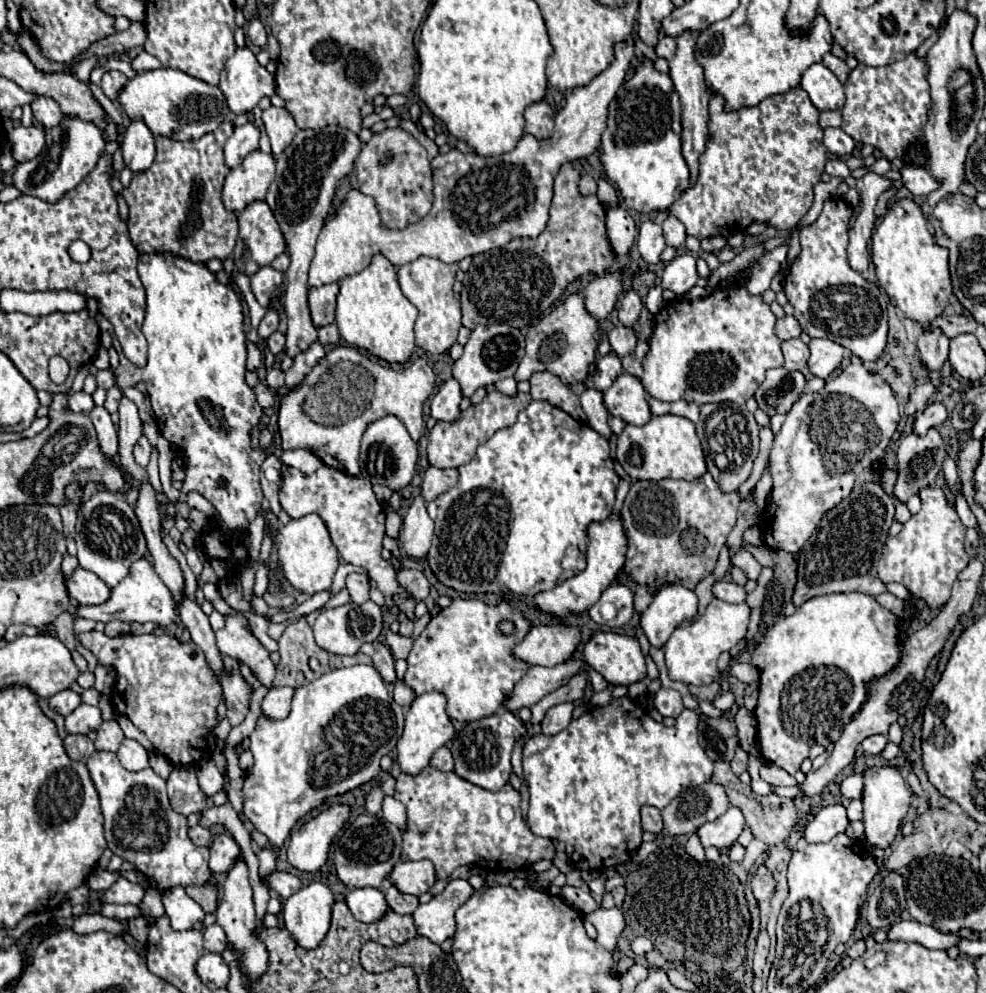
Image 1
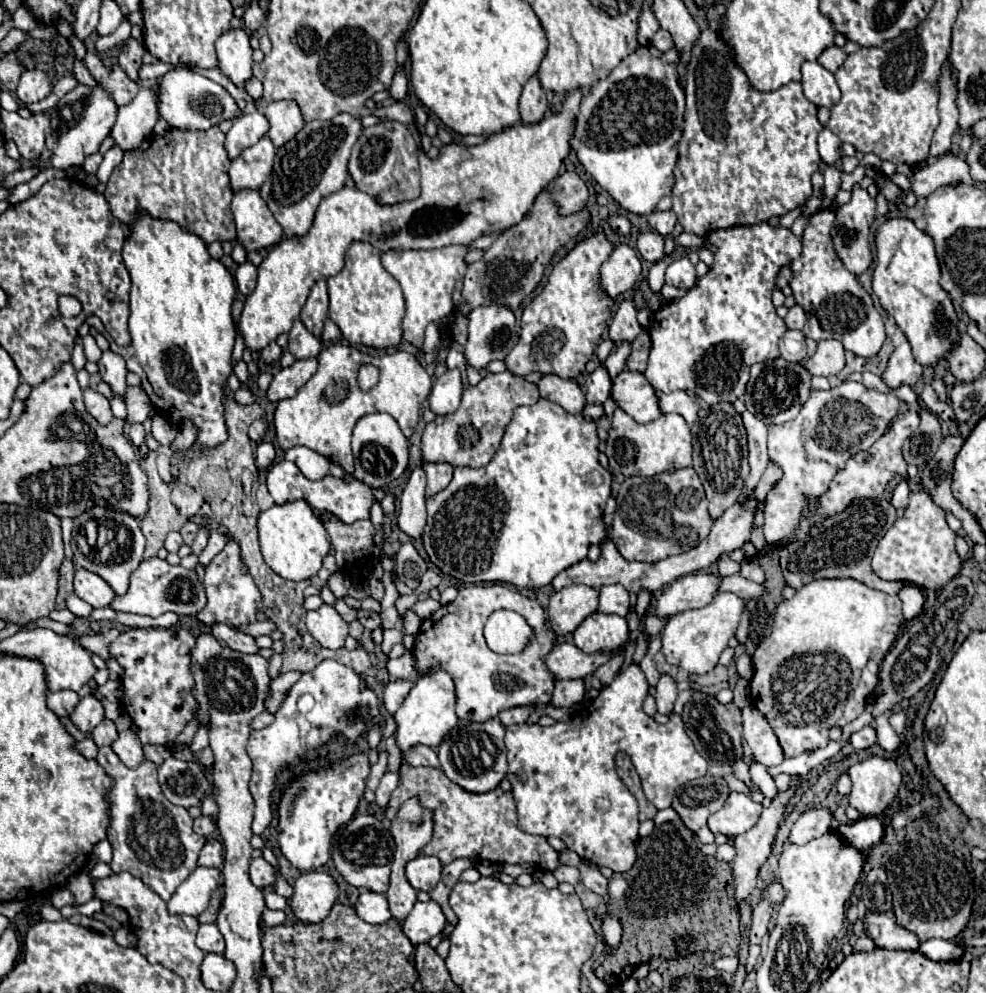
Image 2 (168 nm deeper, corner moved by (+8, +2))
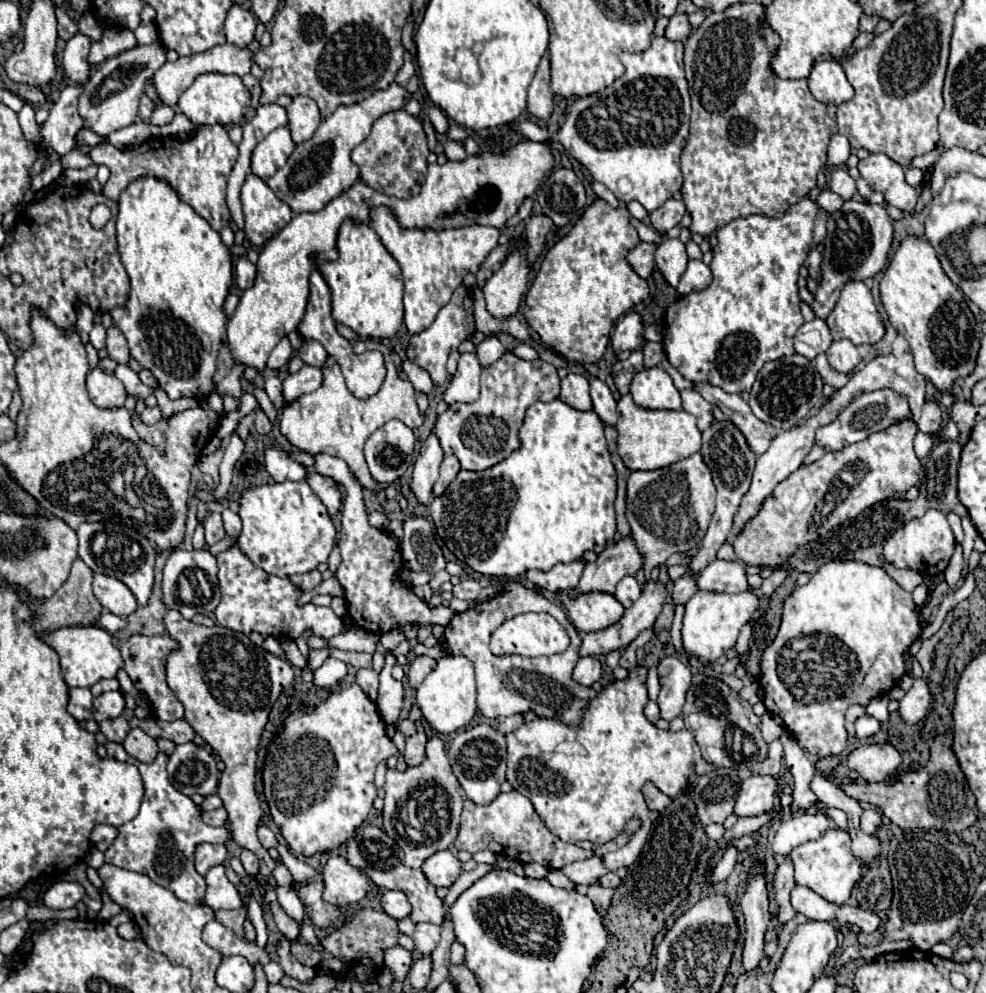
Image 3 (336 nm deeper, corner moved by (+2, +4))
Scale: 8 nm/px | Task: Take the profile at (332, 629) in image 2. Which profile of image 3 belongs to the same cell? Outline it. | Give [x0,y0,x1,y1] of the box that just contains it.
[217,508,343,640]

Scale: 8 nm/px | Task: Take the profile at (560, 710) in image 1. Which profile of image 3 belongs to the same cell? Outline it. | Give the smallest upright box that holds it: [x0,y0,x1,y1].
[573,656,601,686]

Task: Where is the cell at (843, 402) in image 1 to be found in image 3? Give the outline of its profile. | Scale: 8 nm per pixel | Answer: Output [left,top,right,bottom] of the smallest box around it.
[815,390,909,452]

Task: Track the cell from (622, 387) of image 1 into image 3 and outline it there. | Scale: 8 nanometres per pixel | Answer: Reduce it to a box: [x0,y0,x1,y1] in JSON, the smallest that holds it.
[631,368,679,410]

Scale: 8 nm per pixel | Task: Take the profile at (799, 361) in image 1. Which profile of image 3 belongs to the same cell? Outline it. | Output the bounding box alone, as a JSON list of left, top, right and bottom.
[793,320,831,360]

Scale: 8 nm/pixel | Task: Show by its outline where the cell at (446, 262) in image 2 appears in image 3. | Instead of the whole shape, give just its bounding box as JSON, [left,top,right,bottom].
[371,208,499,334]

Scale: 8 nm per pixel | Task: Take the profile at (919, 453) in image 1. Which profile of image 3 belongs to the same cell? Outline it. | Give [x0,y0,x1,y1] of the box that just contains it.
[917,402,943,434]

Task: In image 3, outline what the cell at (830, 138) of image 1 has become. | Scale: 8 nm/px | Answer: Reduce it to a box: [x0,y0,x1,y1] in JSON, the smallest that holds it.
[827,134,849,168]

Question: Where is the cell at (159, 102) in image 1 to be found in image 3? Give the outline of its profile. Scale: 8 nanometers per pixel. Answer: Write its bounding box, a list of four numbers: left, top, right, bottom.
[177,72,251,126]

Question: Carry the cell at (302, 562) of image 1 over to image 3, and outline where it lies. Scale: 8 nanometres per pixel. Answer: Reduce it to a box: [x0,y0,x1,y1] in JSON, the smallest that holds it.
[239,480,335,578]

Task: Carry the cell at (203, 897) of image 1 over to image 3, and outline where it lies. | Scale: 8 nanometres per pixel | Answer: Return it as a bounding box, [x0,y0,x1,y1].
[215,904,247,936]

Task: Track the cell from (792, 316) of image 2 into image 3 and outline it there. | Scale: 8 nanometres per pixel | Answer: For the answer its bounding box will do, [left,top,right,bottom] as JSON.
[809,200,893,318]

